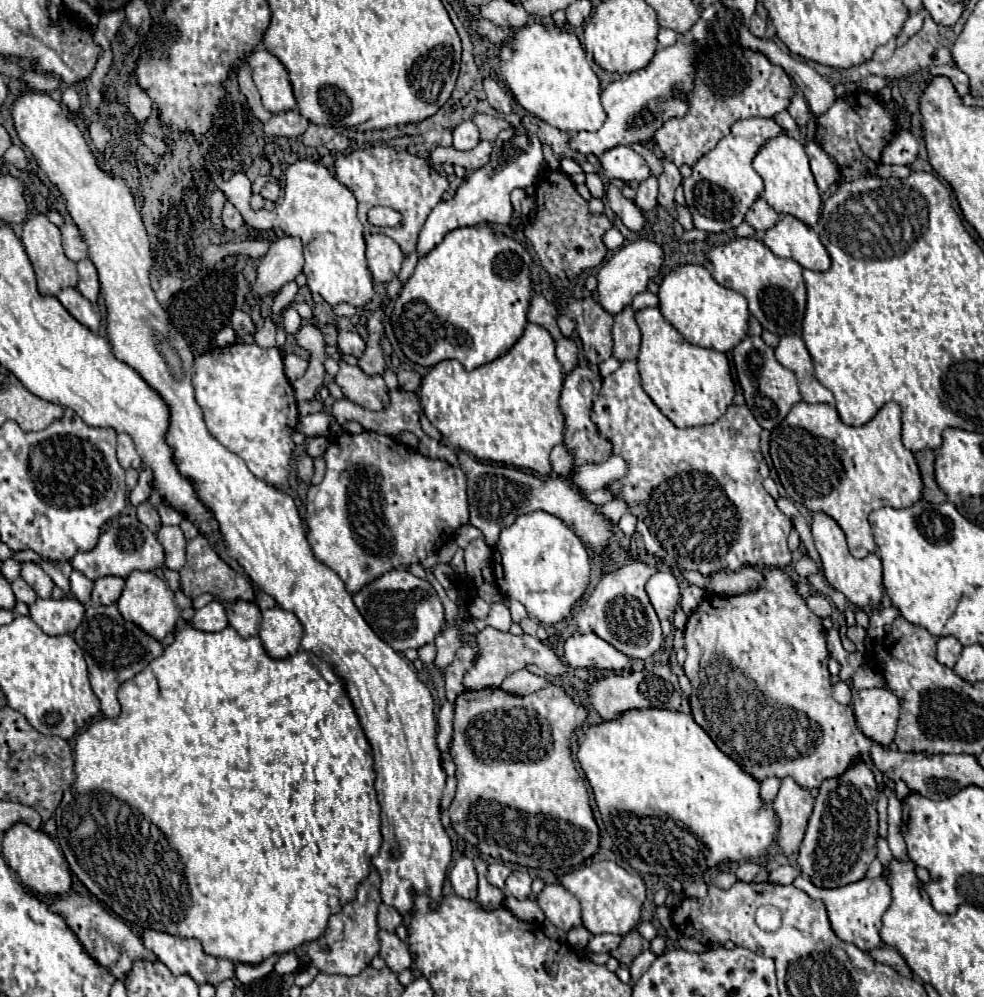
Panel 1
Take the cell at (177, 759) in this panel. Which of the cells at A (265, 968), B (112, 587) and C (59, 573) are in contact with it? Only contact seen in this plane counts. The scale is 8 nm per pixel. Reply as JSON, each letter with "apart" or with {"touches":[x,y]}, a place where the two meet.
{"A":{"touches":[260,962]},"B":"apart","C":"apart"}

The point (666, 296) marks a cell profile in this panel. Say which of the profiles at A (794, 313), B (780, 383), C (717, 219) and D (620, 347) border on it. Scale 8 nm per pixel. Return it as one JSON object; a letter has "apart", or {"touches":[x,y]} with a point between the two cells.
{"A":{"touches":[730,289]},"B":{"touches":[739,342]},"C":"apart","D":"apart"}

